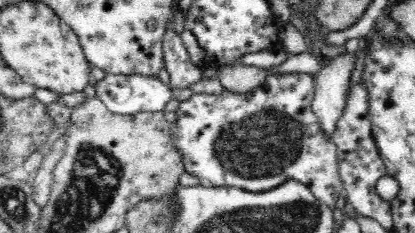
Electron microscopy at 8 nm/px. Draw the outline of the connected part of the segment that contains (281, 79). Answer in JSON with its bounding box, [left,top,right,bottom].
[170,72,344,211]

